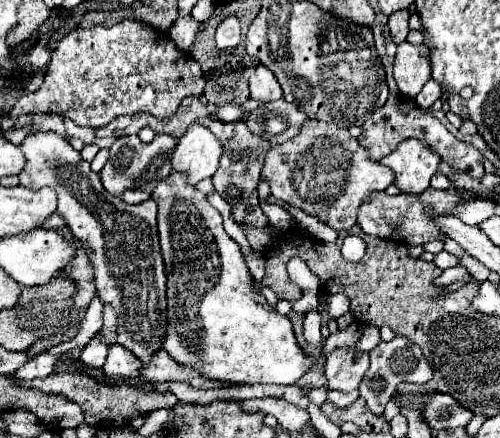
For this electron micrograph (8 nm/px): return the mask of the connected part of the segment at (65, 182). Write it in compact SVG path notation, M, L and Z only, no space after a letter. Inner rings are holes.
M37 132L29 134L23 144L19 146L27 158L25 170L19 174L19 180L25 188L43 188L49 186L59 196L57 214L61 214L67 220L69 230L77 240L83 242L83 248L87 250L89 262L95 270L95 284L97 284L97 296L101 302L115 308L119 330L115 336L115 344L131 350L139 360L145 364L155 356L155 350L163 348L163 334L167 334L167 296L165 296L165 266L159 250L159 236L157 236L157 204L153 200L141 202L141 204L127 204L117 196L111 196L103 184L97 172L91 170L91 164L81 158L77 150L71 148L71 144L57 136L55 132Z

